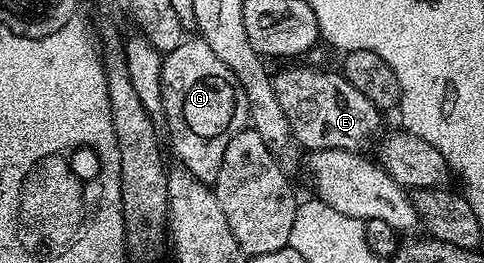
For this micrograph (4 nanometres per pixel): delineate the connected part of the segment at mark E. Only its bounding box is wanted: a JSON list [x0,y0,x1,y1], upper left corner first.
[272,70,383,151]

